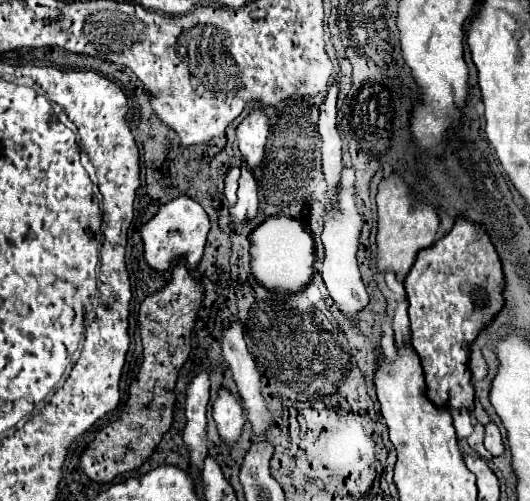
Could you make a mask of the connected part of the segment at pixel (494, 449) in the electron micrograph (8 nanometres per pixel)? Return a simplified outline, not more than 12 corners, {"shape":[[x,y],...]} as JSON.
{"shape":[[486,424],[484,446],[492,456],[504,454],[500,428]]}

